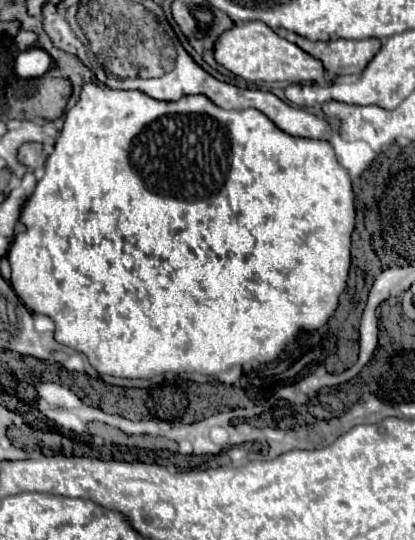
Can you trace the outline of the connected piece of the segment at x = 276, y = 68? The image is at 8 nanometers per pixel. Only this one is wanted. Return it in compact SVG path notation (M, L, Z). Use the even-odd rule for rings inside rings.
M248 21L238 23L234 29L222 33L218 45L214 45L214 55L220 65L228 71L240 75L246 81L290 81L290 83L322 83L328 79L328 71L324 69L322 61L314 59L298 45L282 39L276 35L266 23L262 21Z

